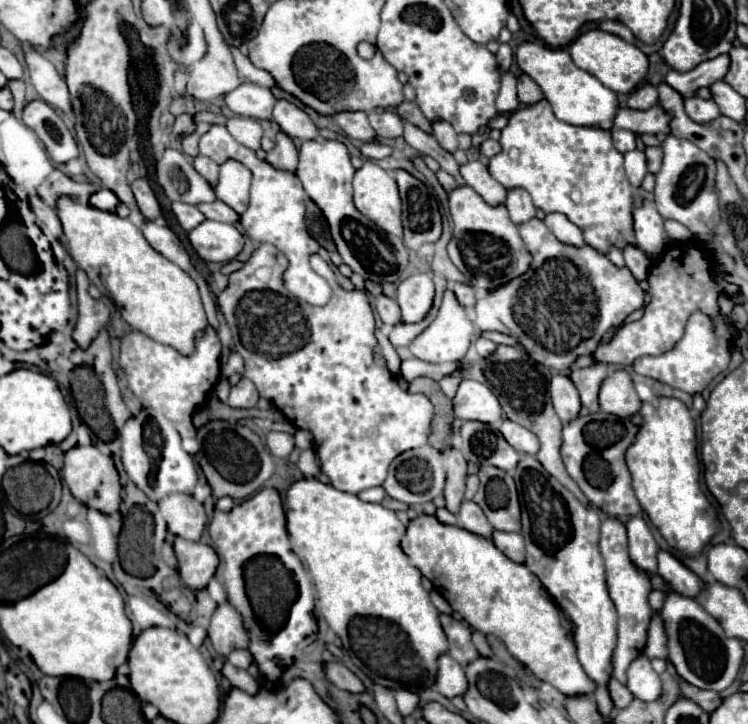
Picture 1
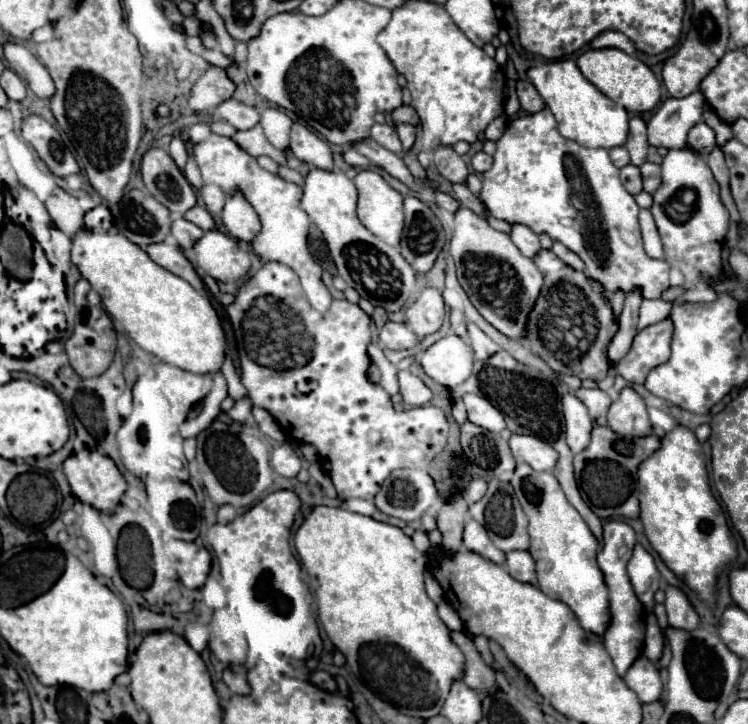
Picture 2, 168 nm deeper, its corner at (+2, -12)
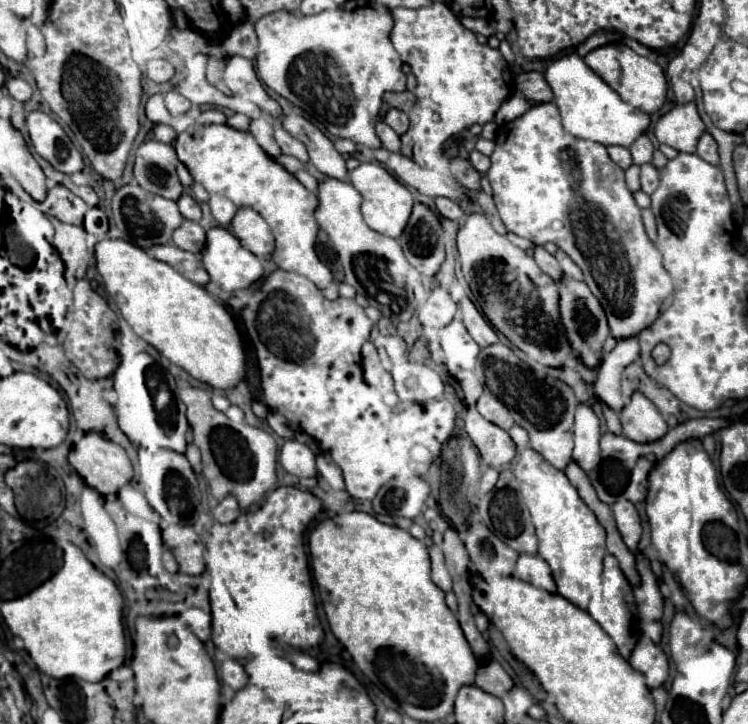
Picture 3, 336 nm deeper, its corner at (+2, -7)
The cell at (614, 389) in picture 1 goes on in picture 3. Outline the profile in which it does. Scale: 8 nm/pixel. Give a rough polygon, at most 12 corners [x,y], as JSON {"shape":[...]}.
{"shape":[[633,393],[619,419],[623,435],[637,443],[669,431],[657,407]]}

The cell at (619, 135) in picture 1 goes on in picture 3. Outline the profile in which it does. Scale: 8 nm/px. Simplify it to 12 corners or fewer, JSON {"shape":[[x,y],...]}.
{"shape":[[607,147],[607,153],[621,169],[633,165],[627,147]]}

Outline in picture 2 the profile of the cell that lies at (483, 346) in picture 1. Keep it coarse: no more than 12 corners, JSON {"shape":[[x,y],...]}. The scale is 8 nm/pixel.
{"shape":[[469,324],[469,342],[477,360],[487,360],[499,346],[475,324]]}

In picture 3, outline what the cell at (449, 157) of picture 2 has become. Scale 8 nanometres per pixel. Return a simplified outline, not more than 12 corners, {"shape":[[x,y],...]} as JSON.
{"shape":[[453,159],[451,173],[465,189],[481,191],[481,175],[467,159]]}

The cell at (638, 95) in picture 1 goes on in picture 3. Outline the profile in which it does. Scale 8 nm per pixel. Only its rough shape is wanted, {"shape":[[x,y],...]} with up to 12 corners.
{"shape":[[641,135],[631,147],[633,163],[645,165],[653,159],[653,145]]}

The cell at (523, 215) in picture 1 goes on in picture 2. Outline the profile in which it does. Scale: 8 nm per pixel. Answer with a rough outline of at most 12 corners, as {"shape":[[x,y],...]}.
{"shape":[[511,224],[509,236],[527,258],[541,250],[537,234]]}

